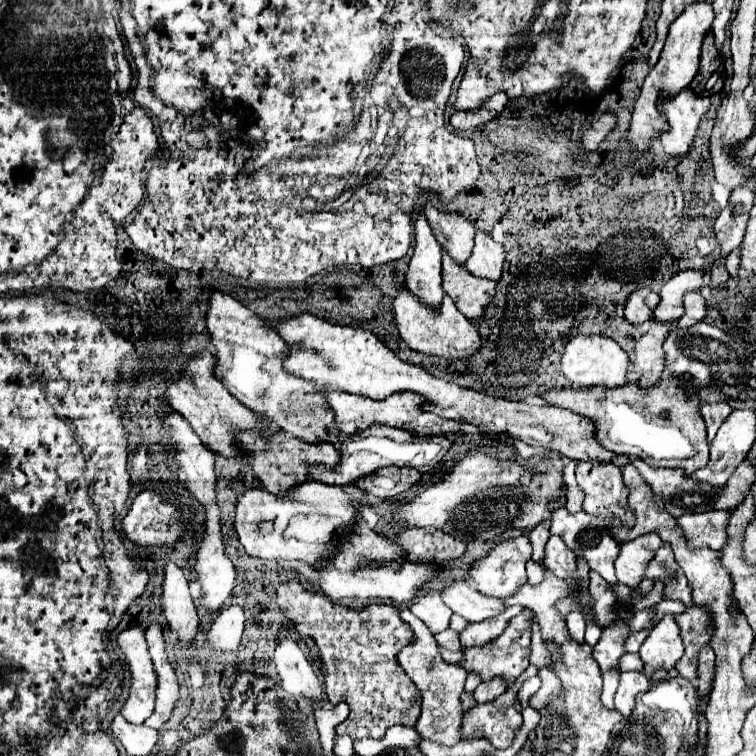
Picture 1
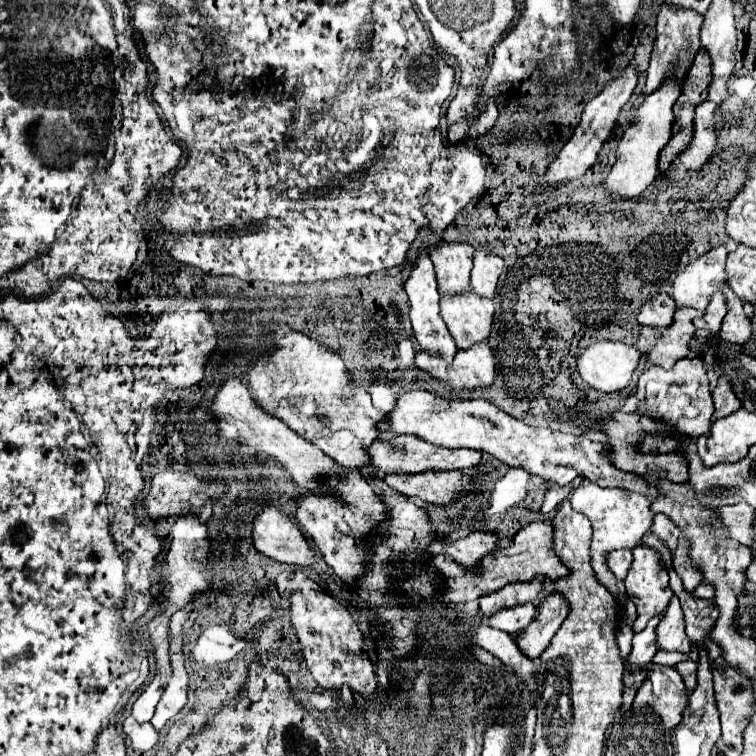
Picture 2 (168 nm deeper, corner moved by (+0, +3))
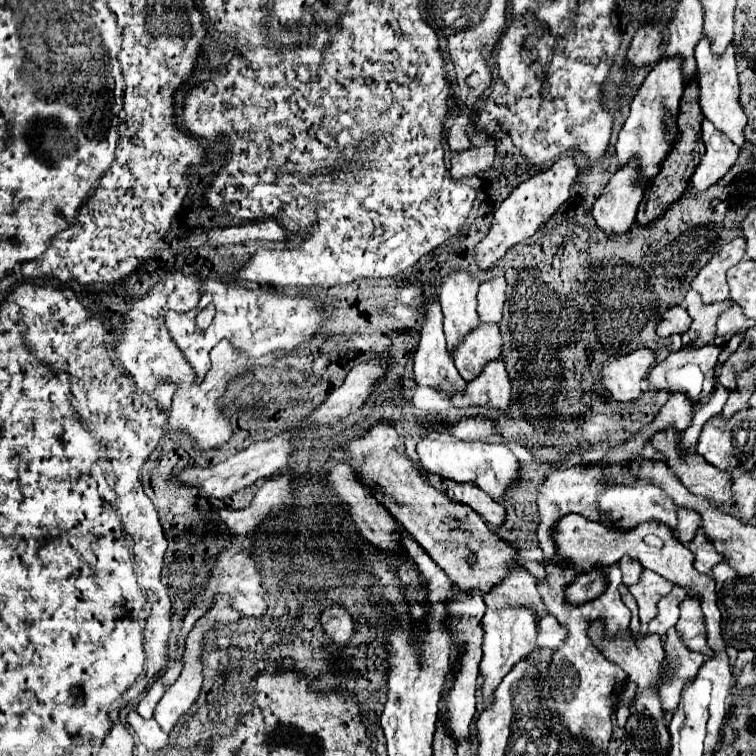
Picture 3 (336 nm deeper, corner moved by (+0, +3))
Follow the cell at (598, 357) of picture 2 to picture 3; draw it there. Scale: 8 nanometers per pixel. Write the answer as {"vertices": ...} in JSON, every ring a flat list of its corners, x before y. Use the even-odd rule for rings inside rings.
{"vertices":[[634,349,612,357,600,371,602,385,616,401,630,401,644,391,646,371,654,365,654,351]]}

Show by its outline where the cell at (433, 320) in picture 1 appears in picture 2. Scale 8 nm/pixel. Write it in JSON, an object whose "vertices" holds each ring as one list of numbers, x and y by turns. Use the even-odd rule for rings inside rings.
{"vertices":[[486,343,458,351,452,365,442,361,442,357,430,357,430,353,418,351,416,367,438,381,446,381,452,391,474,391,480,387,490,387,496,379,496,361,492,349]]}

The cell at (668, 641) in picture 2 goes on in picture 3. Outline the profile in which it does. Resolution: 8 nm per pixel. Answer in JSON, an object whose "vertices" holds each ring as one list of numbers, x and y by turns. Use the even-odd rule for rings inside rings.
{"vertices":[[684,599,680,603,680,619,676,623,676,631,682,643,704,657,710,657,710,649,706,645,706,631,704,631,704,615,700,611,698,599]]}

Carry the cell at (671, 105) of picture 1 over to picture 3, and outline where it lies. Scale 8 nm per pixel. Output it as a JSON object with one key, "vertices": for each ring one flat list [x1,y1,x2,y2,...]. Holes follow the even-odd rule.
{"vertices":[[706,119,702,121,702,139,706,145,706,153,702,155,690,179,690,183,698,191,708,189,712,183,724,177,728,169,734,165,734,161,738,159,738,147]]}

